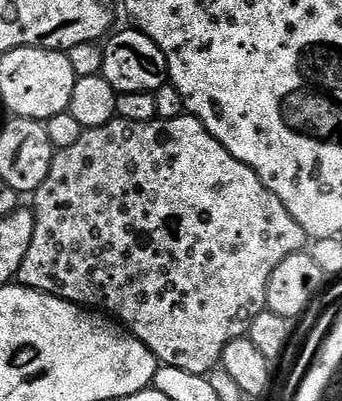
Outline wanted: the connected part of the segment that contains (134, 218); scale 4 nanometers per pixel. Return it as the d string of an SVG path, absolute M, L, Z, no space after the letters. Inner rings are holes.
M182 114L172 119L160 119L158 117L150 119L148 123L134 123L133 121L125 121L118 117L111 119L105 125L100 127L88 127L84 130L83 136L69 145L69 149L64 151L55 151L48 177L41 182L40 187L34 191L33 212L35 214L35 224L33 225L33 239L29 241L29 253L25 253L25 261L21 261L19 266L19 274L17 283L20 287L28 287L34 291L40 291L46 295L56 295L59 299L64 299L70 303L78 303L79 306L88 309L103 309L99 307L107 306L112 311L110 314L114 316L118 322L136 339L141 341L141 345L145 345L145 349L149 349L149 353L153 353L155 358L159 360L164 367L172 367L173 369L185 369L185 373L197 373L198 375L210 375L212 371L220 366L223 358L223 350L225 345L229 345L229 341L234 339L242 339L250 332L253 317L264 310L267 302L267 285L269 277L273 273L273 269L281 263L285 257L300 254L304 250L305 244L308 242L308 235L303 232L301 225L297 225L297 221L289 213L289 209L285 209L285 205L281 205L281 201L271 192L269 188L257 177L257 173L253 173L253 169L249 169L249 165L245 165L241 161L237 161L237 157L233 157L233 153L229 153L229 149L225 149L225 145L221 145L213 136L205 129L205 125L201 125L201 121L194 115Z

